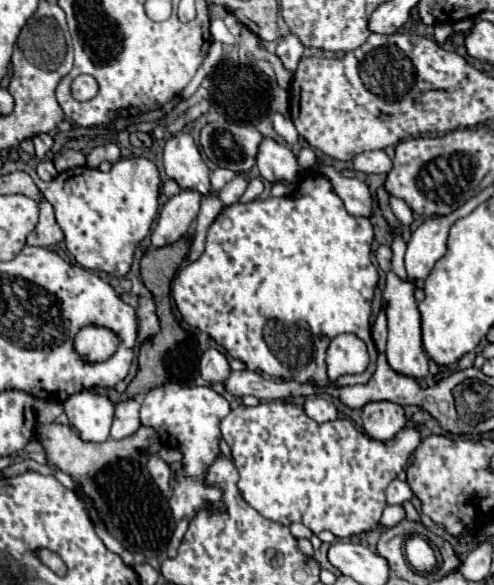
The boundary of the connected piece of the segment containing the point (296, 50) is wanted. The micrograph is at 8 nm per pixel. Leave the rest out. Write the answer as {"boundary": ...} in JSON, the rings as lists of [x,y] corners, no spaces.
{"boundary":[[[289,33],[289,35],[277,39],[275,53],[281,57],[283,65],[289,71],[295,71],[297,69],[297,63],[303,57],[303,51],[305,51],[305,47],[303,47],[303,43],[299,41],[299,37],[295,33]]]}

